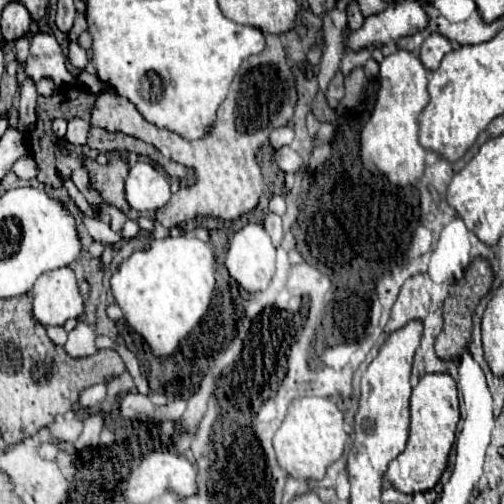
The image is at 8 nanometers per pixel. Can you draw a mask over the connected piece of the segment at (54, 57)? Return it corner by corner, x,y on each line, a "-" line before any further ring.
39,33
31,39
31,51
25,71
27,77
31,77
35,83
43,77
51,79
55,87
75,83
75,77
65,67
65,55
61,51
61,45
49,33

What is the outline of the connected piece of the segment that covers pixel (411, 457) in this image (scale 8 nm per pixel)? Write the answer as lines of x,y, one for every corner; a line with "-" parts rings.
425,375
411,395
411,433
405,451
389,463
387,481
401,493
415,495
435,487
447,467
447,457
455,441
459,423
459,399
455,381
449,375

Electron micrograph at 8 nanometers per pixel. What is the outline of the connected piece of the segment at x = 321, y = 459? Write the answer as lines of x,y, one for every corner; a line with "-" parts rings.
325,397
297,399
273,439
279,467
285,469
291,477
305,481
321,481
327,473
327,467
343,455
345,443
347,433
343,429
343,413
331,399

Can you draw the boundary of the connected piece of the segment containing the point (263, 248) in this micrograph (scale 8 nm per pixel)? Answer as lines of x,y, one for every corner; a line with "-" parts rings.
249,223
243,229
239,229
231,241
225,263
227,263
229,275
239,283
239,287
243,291
247,291
249,295
265,291
275,275
275,247
273,247
267,231
263,229
263,225

